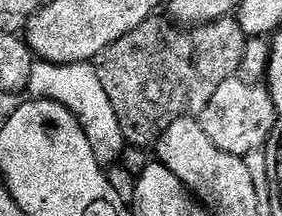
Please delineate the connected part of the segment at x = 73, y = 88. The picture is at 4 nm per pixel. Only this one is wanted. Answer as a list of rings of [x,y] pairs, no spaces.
[[[35,61],[32,65],[31,84],[28,90],[33,97],[62,104],[79,119],[80,126],[86,132],[91,147],[94,148],[95,158],[101,165],[112,166],[120,160],[119,157],[128,145],[118,124],[117,113],[114,112],[113,105],[102,88],[101,78],[93,63],[56,65],[53,62]]]

